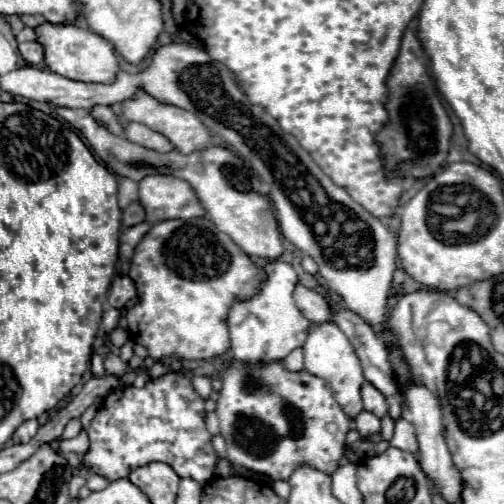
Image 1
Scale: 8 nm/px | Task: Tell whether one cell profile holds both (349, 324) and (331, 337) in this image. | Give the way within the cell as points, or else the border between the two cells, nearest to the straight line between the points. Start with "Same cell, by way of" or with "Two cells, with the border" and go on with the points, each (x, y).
Two cells, with the border (331, 321), (334, 321), (340, 327), (340, 330), (344, 332), (352, 343), (358, 358), (361, 360), (364, 378), (367, 381)

